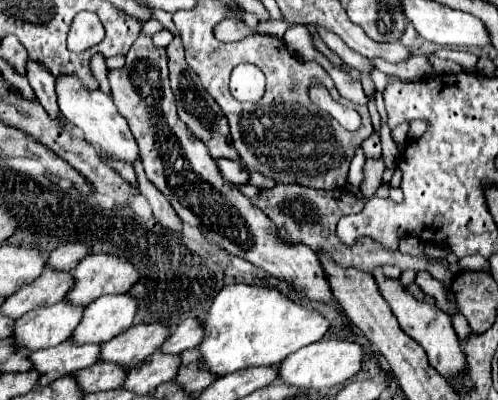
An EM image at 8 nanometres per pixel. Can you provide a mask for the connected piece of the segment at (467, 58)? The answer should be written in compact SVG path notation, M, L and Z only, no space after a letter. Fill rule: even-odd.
M437 50L435 56L445 58L445 60L453 60L453 62L457 62L459 66L463 66L465 70L469 70L469 72L475 70L475 64L477 64L477 60L479 60L475 54L463 52L463 50Z

